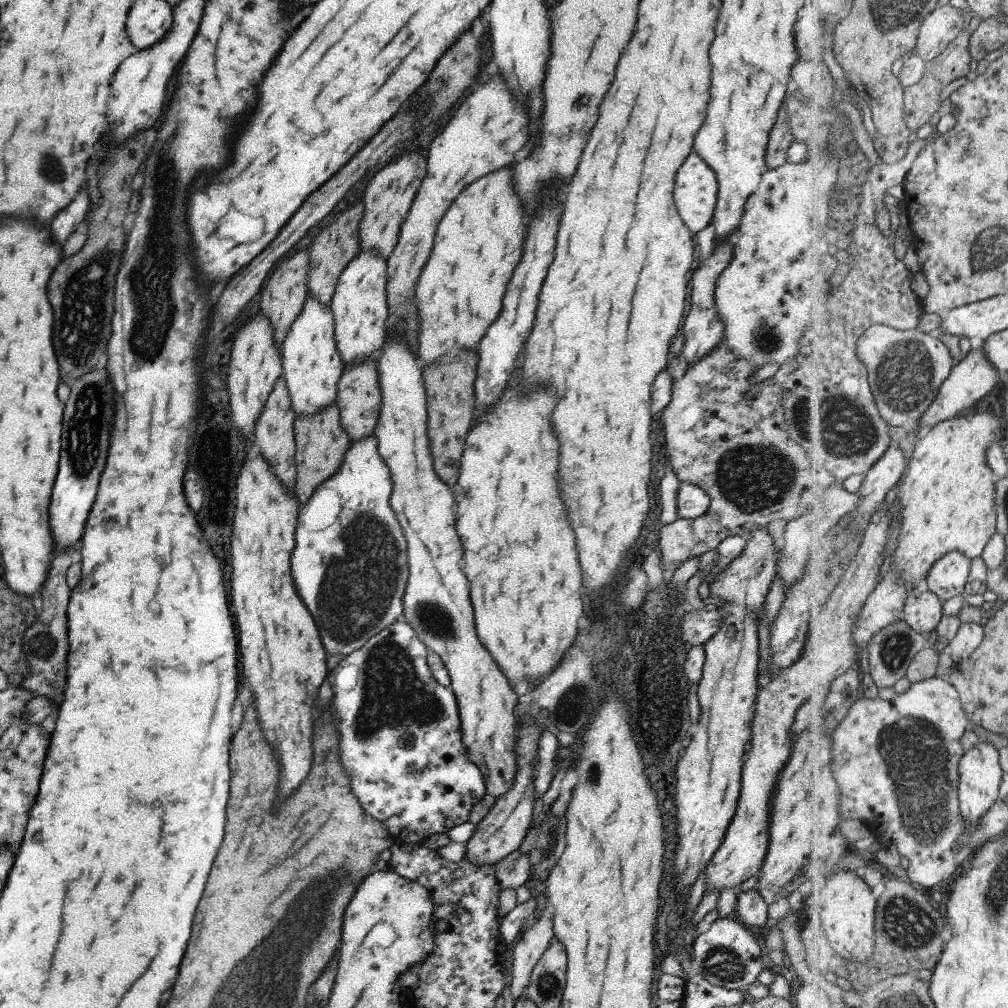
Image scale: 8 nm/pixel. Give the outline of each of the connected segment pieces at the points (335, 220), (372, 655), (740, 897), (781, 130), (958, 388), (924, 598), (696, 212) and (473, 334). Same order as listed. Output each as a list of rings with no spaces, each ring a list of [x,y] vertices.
[[[355,202],[347,210],[335,214],[327,226],[320,227],[319,232],[309,244],[308,248],[308,273],[306,278],[307,295],[315,297],[318,301],[328,306],[329,299],[334,291],[338,276],[347,266],[347,263],[360,251],[358,243],[358,224],[363,212],[363,204]]]
[[[399,617],[393,624],[385,627],[381,632],[375,634],[363,643],[361,648],[350,652],[346,658],[340,660],[328,678],[333,691],[333,708],[335,714],[341,716],[339,724],[339,760],[345,766],[351,782],[351,790],[355,798],[359,801],[361,808],[369,817],[373,817],[377,822],[384,826],[389,836],[394,841],[403,844],[423,844],[424,840],[431,835],[446,833],[448,829],[467,822],[471,807],[479,802],[486,794],[481,773],[469,759],[461,740],[461,729],[457,703],[453,693],[449,688],[441,686],[432,676],[426,663],[426,656],[429,652],[425,645],[416,637],[415,631],[410,624],[407,624],[402,617]]]
[[[754,888],[736,894],[733,913],[745,926],[768,926],[769,908]]]
[[[781,104],[779,112],[777,112],[777,120],[775,120],[775,124],[773,124],[771,132],[769,132],[769,140],[767,140],[767,150],[765,150],[764,154],[765,166],[767,166],[769,170],[773,170],[775,167],[781,166],[793,156],[794,142],[793,134],[791,133],[791,128],[793,125],[794,123],[789,120],[787,111],[785,110],[785,108],[783,108],[783,104]]]
[[[975,343],[967,356],[954,366],[950,377],[942,384],[938,397],[930,406],[930,409],[919,420],[919,426],[938,425],[940,422],[958,417],[961,412],[973,410],[973,406],[989,394],[999,384],[999,372],[996,366],[988,359],[983,346]]]
[[[913,588],[906,600],[903,619],[920,633],[937,630],[944,617],[943,603],[942,598],[935,592],[929,589],[922,592]]]
[[[691,152],[675,174],[673,200],[685,226],[695,234],[710,224],[718,186],[707,164]]]
[[[499,168],[467,186],[455,202],[447,208],[441,218],[435,234],[435,244],[421,269],[415,288],[417,314],[419,314],[419,334],[417,334],[417,356],[425,365],[439,361],[439,356],[449,352],[449,348],[469,348],[473,350],[487,326],[497,318],[501,308],[501,298],[505,284],[511,278],[511,272],[521,256],[521,242],[525,232],[521,200],[513,192],[511,168]]]

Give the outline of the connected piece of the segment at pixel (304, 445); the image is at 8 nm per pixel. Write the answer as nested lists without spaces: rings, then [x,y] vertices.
[[[334,402],[312,415],[297,413],[293,430],[296,442],[294,454],[296,475],[292,490],[298,498],[299,505],[302,505],[309,500],[321,481],[329,478],[339,468],[344,452],[348,449],[351,440],[340,425],[339,409]]]

